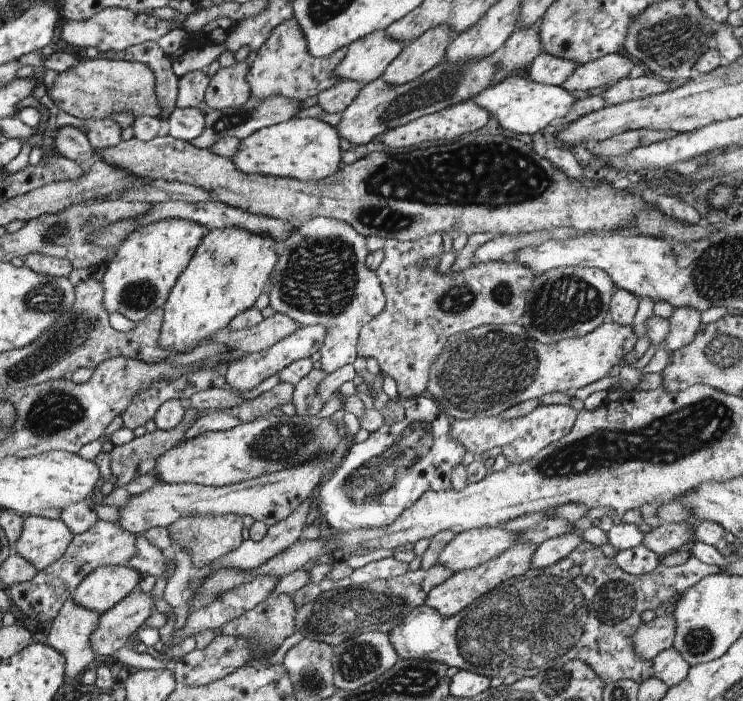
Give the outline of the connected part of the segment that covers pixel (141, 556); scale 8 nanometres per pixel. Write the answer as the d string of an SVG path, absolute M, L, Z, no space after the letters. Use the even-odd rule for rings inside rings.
M144 534L136 537L136 554L128 566L143 575L155 578L165 577L168 581L176 572L176 562L172 556L152 546Z

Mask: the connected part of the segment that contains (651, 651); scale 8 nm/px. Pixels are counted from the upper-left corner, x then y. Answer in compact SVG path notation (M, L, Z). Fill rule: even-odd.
M673 614L656 617L637 628L633 647L640 658L651 661L657 654L673 646L674 635Z

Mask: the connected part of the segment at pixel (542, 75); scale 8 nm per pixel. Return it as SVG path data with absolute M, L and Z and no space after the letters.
M541 50L528 66L526 72L529 75L526 76L539 83L561 86L578 65L575 60L560 58Z

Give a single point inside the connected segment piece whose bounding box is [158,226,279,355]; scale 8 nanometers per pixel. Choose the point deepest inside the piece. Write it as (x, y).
(232, 266)

